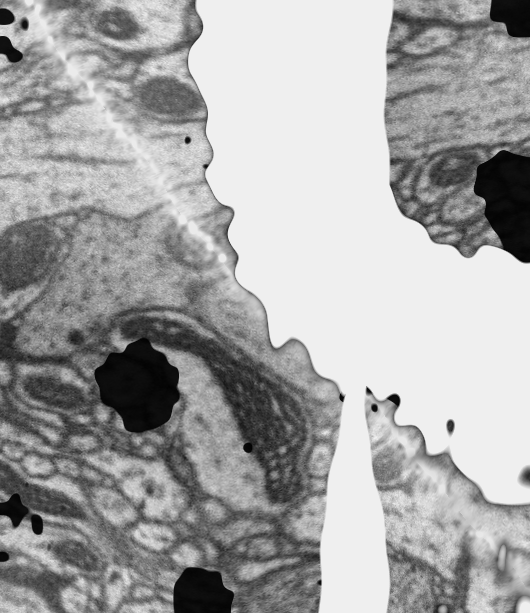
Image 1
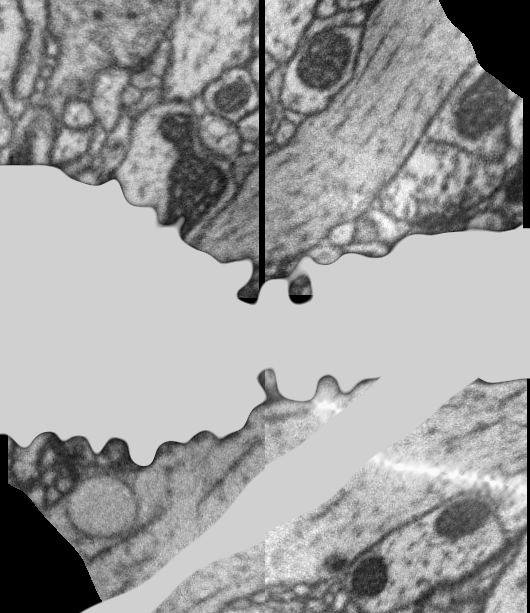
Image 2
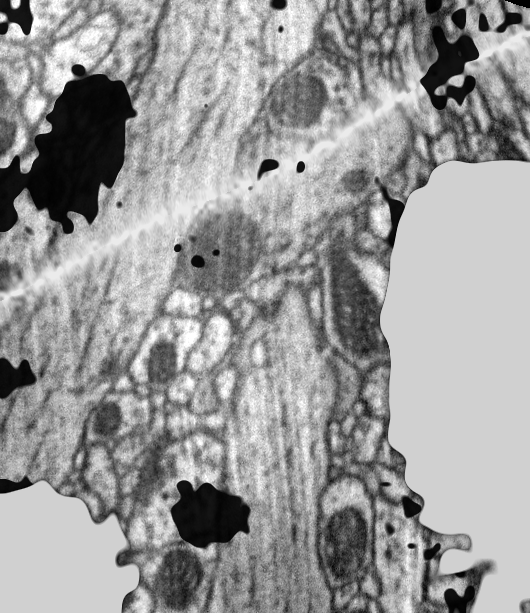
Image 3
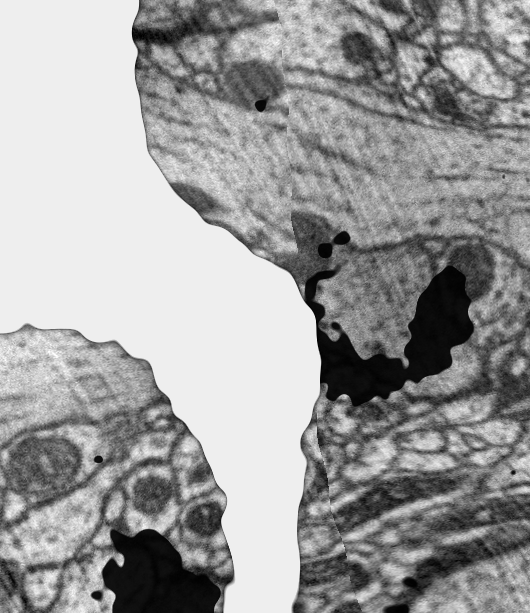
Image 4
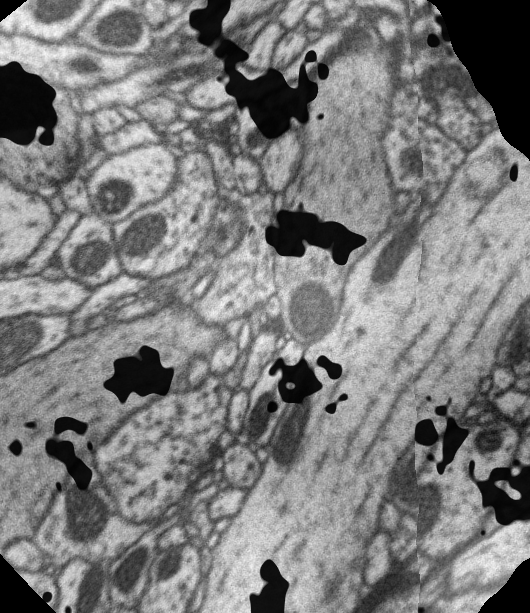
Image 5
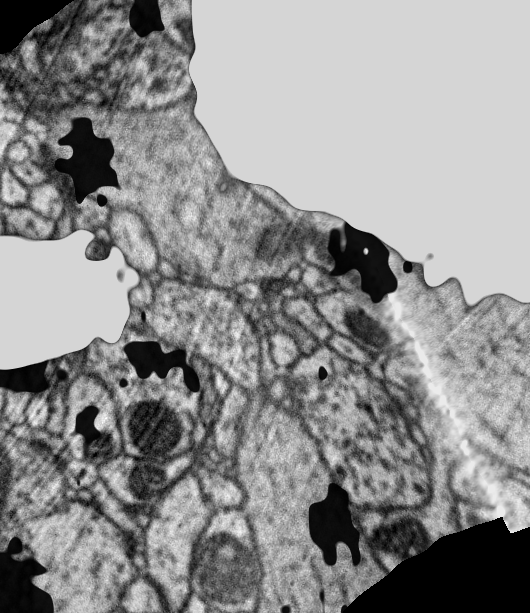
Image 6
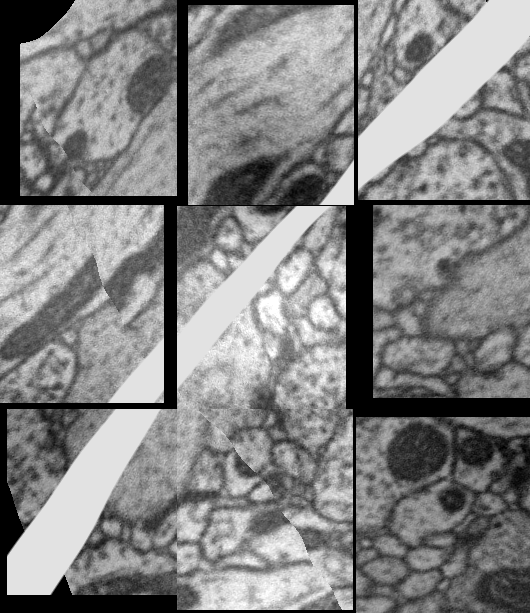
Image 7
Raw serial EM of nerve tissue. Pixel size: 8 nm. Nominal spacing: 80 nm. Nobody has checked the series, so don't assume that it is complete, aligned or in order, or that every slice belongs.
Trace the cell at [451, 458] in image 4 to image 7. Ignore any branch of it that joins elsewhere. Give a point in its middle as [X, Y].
[226, 530]

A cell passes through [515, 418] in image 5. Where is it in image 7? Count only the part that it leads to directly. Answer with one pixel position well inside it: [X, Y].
[31, 161]

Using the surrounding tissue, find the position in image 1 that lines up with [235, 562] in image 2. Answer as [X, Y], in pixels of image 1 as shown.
[37, 143]

